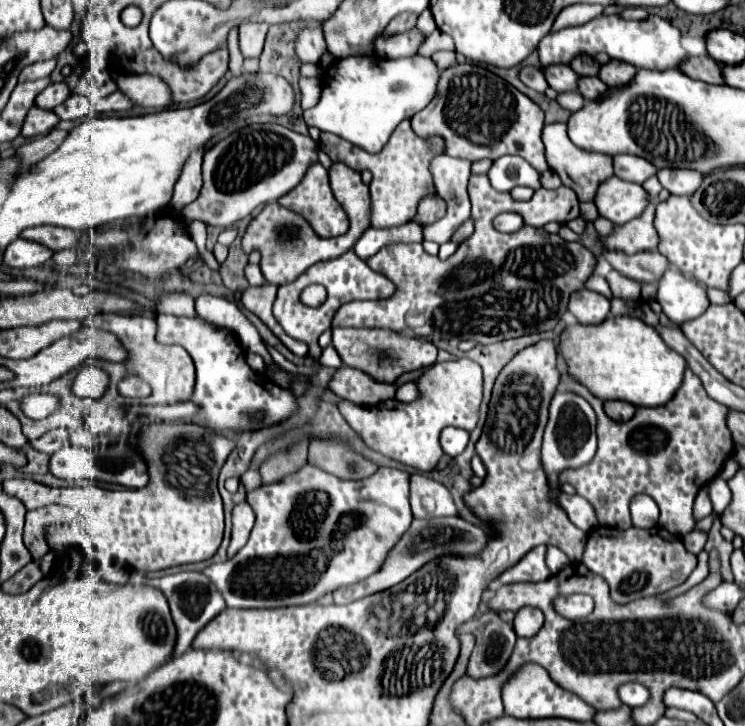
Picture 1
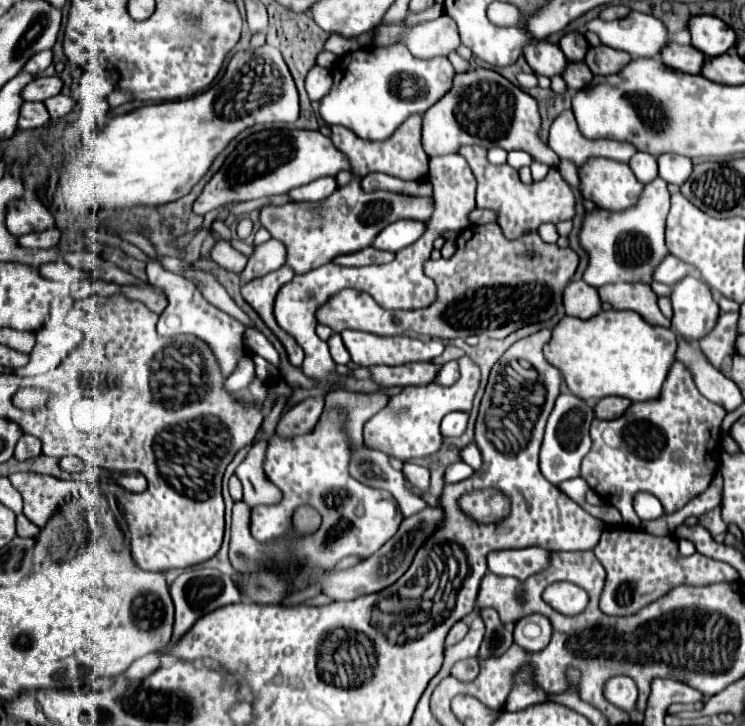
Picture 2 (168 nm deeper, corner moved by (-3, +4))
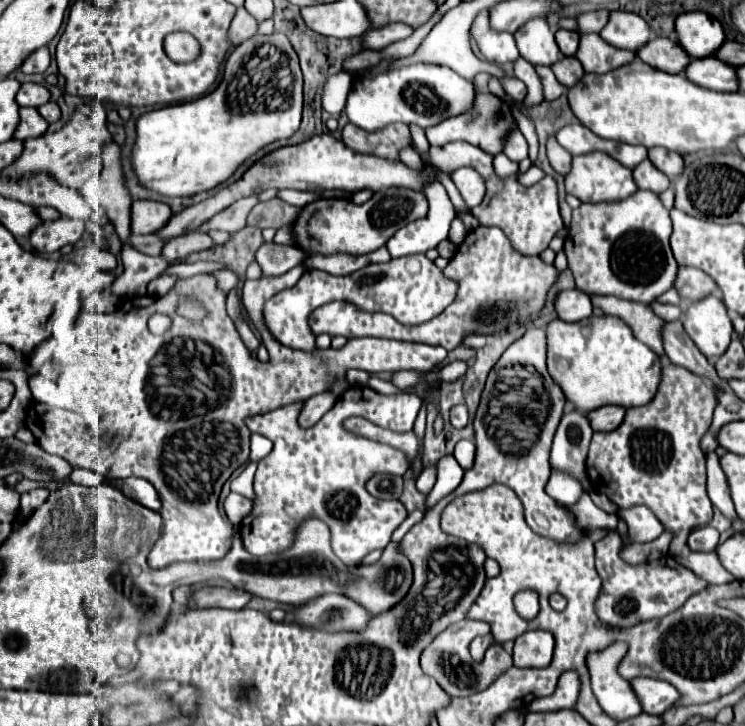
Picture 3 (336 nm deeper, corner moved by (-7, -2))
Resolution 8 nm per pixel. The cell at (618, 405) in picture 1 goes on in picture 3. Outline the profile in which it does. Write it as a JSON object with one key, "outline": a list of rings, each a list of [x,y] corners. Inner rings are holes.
{"outline":[[[605,405],[587,413],[593,431],[613,431],[617,429],[617,425],[621,425],[623,417],[625,417],[625,409],[617,405]]]}

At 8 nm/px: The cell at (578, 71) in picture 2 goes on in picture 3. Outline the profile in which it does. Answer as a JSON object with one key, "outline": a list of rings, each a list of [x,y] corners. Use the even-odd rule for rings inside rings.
{"outline":[[[561,57],[557,63],[551,65],[551,69],[553,69],[557,81],[565,87],[573,87],[585,75],[583,67],[579,65],[579,61],[575,57]]]}

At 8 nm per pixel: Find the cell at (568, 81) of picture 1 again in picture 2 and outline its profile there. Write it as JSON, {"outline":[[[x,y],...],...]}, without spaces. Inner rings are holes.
{"outline":[[[539,41],[539,43],[535,43],[535,47],[527,47],[525,59],[527,59],[529,67],[533,69],[533,73],[545,75],[545,77],[563,75],[565,67],[567,67],[567,59],[565,59],[563,51],[551,41]]]}

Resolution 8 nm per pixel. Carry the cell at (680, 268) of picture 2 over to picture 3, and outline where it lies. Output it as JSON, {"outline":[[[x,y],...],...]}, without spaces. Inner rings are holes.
{"outline":[[[679,267],[679,275],[675,281],[677,293],[687,301],[699,301],[709,297],[717,285],[711,281],[711,277],[695,267]]]}

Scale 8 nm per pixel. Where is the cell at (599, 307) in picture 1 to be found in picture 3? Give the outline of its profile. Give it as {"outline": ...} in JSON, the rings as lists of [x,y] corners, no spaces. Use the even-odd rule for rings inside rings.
{"outline":[[[579,289],[561,291],[555,297],[555,311],[557,311],[559,319],[563,319],[563,321],[571,321],[571,323],[581,321],[591,315],[591,301]]]}

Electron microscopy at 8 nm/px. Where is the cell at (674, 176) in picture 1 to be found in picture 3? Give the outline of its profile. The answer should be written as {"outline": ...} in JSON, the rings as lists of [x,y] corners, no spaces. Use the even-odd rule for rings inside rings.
{"outline":[[[651,147],[651,149],[649,149],[649,159],[651,159],[651,163],[653,163],[659,171],[663,171],[669,179],[673,179],[675,175],[679,175],[681,169],[683,169],[683,159],[681,159],[681,155],[675,153],[675,151],[667,151],[667,149],[663,149],[663,147]]]}

